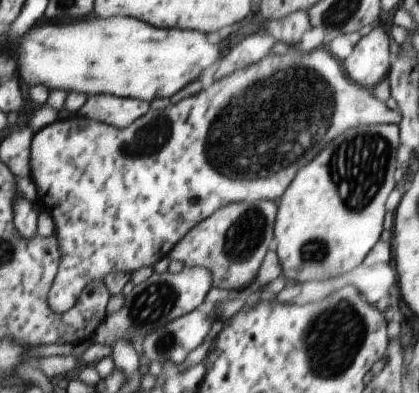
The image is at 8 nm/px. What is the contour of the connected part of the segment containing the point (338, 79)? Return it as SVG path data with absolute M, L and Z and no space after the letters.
M291 47L288 50L288 57L286 57L286 53L284 55L276 55L274 53L263 57L260 61L257 61L255 64L249 65L248 67L244 67L244 69L238 69L234 73L230 75L226 75L226 77L222 77L222 79L218 79L218 81L214 81L208 87L208 89L202 89L199 93L190 96L188 98L184 98L176 104L170 104L166 108L162 110L149 110L145 116L142 116L138 121L134 121L132 125L129 125L125 128L118 128L113 125L106 125L106 123L98 123L98 121L92 121L92 119L88 119L88 117L82 117L82 115L74 115L74 117L70 117L70 119L62 119L62 121L56 121L56 123L52 123L52 125L48 125L48 127L44 127L44 129L40 129L36 135L34 135L34 143L32 143L32 157L30 157L30 178L32 183L34 183L34 187L36 187L36 191L38 193L38 202L42 205L41 207L50 212L52 215L52 219L55 225L54 234L61 241L61 250L62 250L62 264L60 265L60 271L57 273L56 282L53 284L52 291L49 292L49 306L50 309L54 310L54 313L64 313L69 309L72 309L74 305L76 305L76 301L78 301L78 297L80 297L81 291L84 291L84 287L90 283L90 281L96 281L96 279L103 280L106 275L110 275L110 273L114 273L115 271L128 271L128 273L132 273L134 271L138 271L138 269L142 269L142 267L153 267L157 261L160 261L162 257L168 257L169 253L172 251L174 247L193 228L196 228L198 224L201 224L202 221L208 220L213 213L216 213L218 209L224 208L225 205L238 203L238 201L260 201L260 200L271 200L280 199L284 193L285 189L289 187L292 183L294 177L297 175L300 169L305 168L306 165L332 141L332 139L336 139L338 135L342 135L349 129L360 127L360 125L380 125L380 123L398 123L401 120L401 112L392 110L388 108L385 102L378 101L368 88L360 87L358 82L354 81L349 75L344 75L344 69L342 69L342 65L340 65L340 60L336 59L333 55L330 55L328 51L324 51L324 47L316 48L310 53L304 53L304 51L298 51L294 47Z

